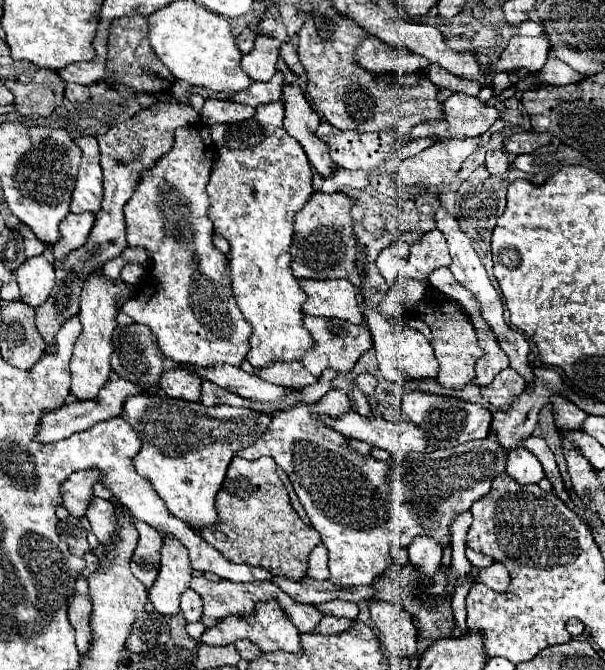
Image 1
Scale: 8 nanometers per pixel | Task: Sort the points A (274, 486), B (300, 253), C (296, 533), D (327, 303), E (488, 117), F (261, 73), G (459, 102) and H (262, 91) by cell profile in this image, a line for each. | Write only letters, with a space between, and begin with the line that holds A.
A C
B
D
E G
F
H

